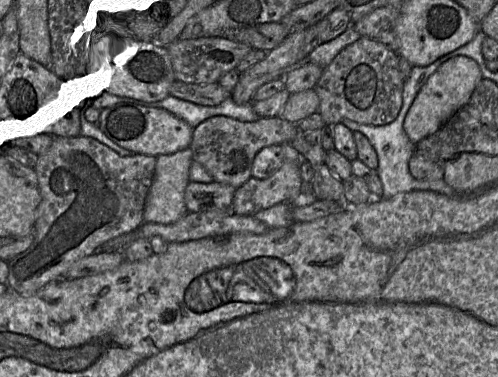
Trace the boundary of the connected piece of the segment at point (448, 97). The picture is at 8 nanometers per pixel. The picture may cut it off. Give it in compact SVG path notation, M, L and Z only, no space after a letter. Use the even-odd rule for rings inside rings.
M454 56L428 78L411 104L404 119L403 128L413 143L438 131L450 117L465 105L482 79L481 70L472 58Z

